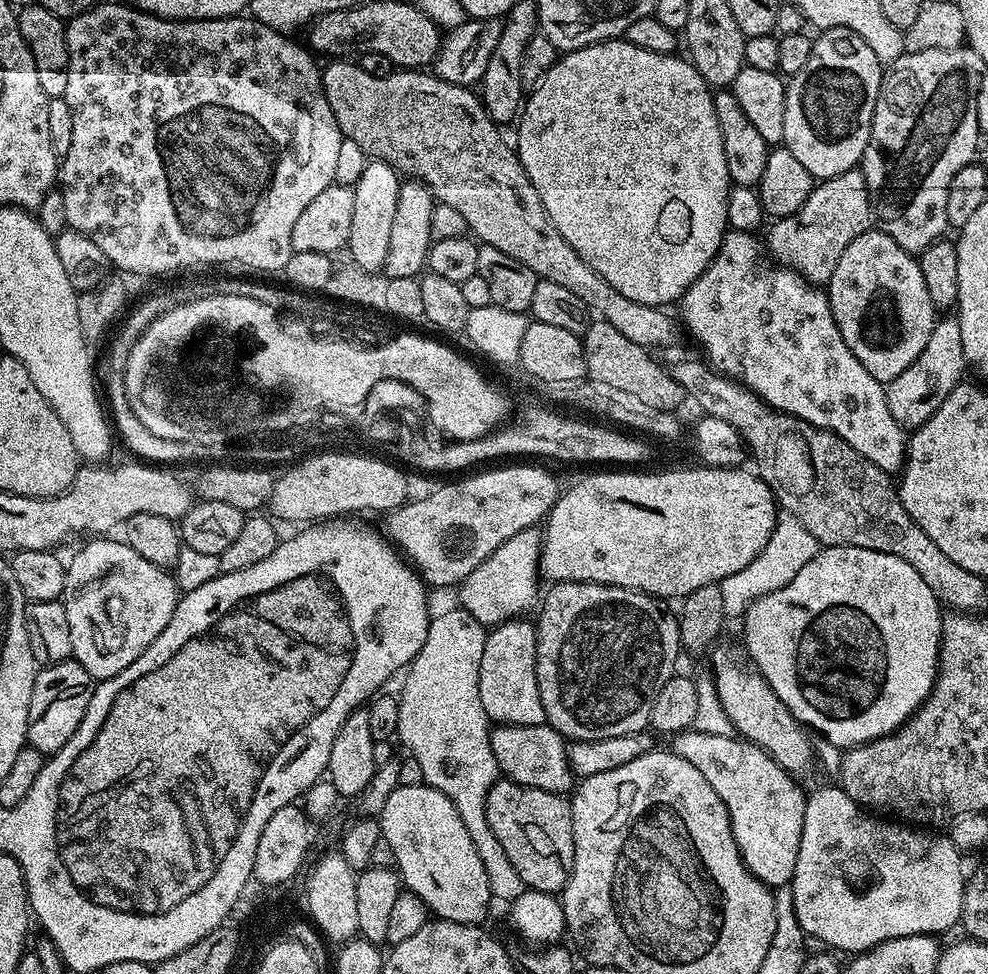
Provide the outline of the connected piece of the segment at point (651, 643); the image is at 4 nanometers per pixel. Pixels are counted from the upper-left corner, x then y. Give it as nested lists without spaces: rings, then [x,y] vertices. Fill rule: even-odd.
[[[583,580],[582,582],[566,582],[565,584],[556,582],[551,585],[552,588],[548,592],[548,597],[543,600],[539,605],[540,608],[540,617],[535,617],[534,623],[536,625],[536,673],[538,674],[538,694],[542,694],[542,710],[546,710],[546,722],[554,730],[558,730],[561,736],[567,738],[569,741],[573,740],[597,740],[598,738],[618,738],[618,734],[634,734],[635,732],[643,733],[644,728],[648,724],[648,719],[654,716],[652,707],[654,706],[654,698],[658,694],[658,690],[662,690],[662,686],[666,686],[666,682],[670,679],[671,676],[677,671],[676,668],[676,659],[679,656],[682,656],[682,649],[680,647],[680,622],[675,615],[672,616],[668,612],[663,612],[659,608],[657,601],[653,597],[649,596],[646,592],[636,592],[632,588],[619,588],[613,584],[591,584],[589,580]]]

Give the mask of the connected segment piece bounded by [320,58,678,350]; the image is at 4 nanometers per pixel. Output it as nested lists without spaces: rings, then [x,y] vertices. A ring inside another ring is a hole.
[[[344,58],[337,59],[335,62],[325,63],[322,68],[320,81],[324,87],[326,94],[326,102],[330,102],[330,110],[334,114],[334,118],[338,122],[343,139],[353,140],[362,148],[368,158],[373,160],[381,160],[396,169],[397,172],[405,177],[419,180],[421,184],[425,184],[432,191],[433,197],[439,203],[446,206],[452,206],[458,210],[465,218],[468,231],[480,244],[489,244],[498,250],[503,250],[505,254],[510,254],[510,258],[518,258],[518,262],[522,262],[522,266],[530,266],[530,270],[534,270],[536,277],[550,282],[558,282],[558,286],[563,286],[565,290],[571,290],[577,298],[582,298],[582,302],[586,302],[586,306],[599,319],[610,322],[610,326],[614,326],[614,330],[618,330],[618,334],[626,334],[626,338],[630,338],[630,342],[638,342],[638,346],[649,350],[657,350],[656,348],[668,348],[676,340],[676,328],[678,332],[678,324],[675,319],[672,320],[667,316],[663,307],[655,304],[643,304],[642,302],[634,302],[631,296],[626,294],[618,294],[618,290],[614,286],[610,286],[610,282],[606,278],[602,278],[600,272],[595,272],[591,264],[584,261],[584,257],[578,254],[578,250],[574,246],[570,246],[570,242],[566,242],[566,238],[562,238],[562,234],[556,229],[547,210],[542,206],[542,198],[538,198],[538,190],[534,190],[534,186],[530,182],[530,178],[526,174],[526,170],[522,166],[520,157],[517,156],[515,147],[511,143],[504,141],[501,125],[496,124],[488,117],[488,112],[484,108],[483,99],[471,87],[455,85],[454,82],[444,81],[438,75],[428,70],[395,70],[386,78],[374,78],[374,75],[368,74],[362,70],[359,63],[352,62]]]

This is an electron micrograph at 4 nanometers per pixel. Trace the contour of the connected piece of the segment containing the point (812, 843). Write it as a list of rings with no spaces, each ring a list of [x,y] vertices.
[[[833,786],[833,788],[820,788],[816,793],[809,795],[806,799],[806,814],[802,822],[802,842],[798,846],[798,862],[794,866],[791,886],[794,896],[794,911],[798,918],[798,925],[804,931],[806,937],[813,940],[821,940],[821,945],[829,949],[844,948],[848,944],[848,923],[851,920],[872,920],[872,944],[881,944],[894,938],[906,938],[907,936],[930,936],[941,934],[947,928],[957,927],[960,924],[962,914],[962,902],[964,901],[964,886],[966,883],[966,871],[964,864],[960,861],[960,852],[956,849],[956,844],[948,836],[931,836],[931,831],[917,830],[904,822],[893,822],[888,818],[877,818],[869,814],[865,809],[856,804],[843,788]]]

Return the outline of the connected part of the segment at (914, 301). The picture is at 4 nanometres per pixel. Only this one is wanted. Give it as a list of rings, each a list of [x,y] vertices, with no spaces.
[[[879,230],[858,234],[850,246],[846,246],[834,274],[826,285],[830,310],[846,346],[882,382],[898,378],[918,354],[922,346],[930,342],[930,330],[934,330],[938,309],[930,302],[926,282],[922,282],[919,259],[913,253],[902,250],[894,238]]]

